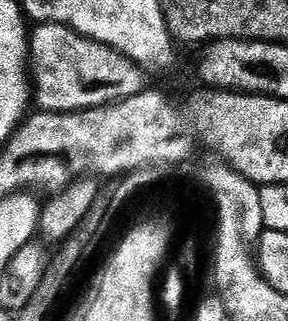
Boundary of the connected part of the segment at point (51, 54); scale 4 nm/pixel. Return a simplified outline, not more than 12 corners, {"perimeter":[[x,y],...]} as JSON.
{"perimeter":[[70,26],[32,29],[35,104],[82,113],[146,89],[137,63]]}

